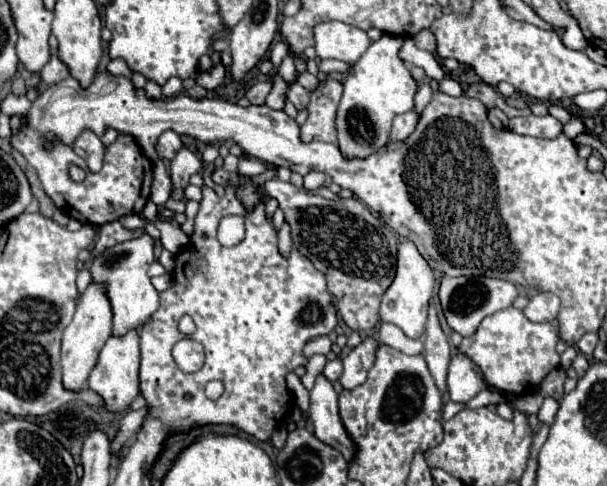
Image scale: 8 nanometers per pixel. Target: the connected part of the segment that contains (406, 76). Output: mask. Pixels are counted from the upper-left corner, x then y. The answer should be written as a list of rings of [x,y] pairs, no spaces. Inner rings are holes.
[[[382,34],[380,40],[374,40],[362,58],[350,68],[336,114],[338,146],[344,156],[368,156],[370,152],[380,150],[388,144],[394,116],[414,110],[414,94],[418,84],[404,60],[398,56],[402,44],[402,36]]]

